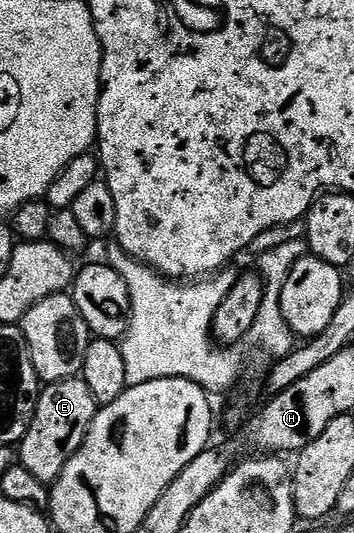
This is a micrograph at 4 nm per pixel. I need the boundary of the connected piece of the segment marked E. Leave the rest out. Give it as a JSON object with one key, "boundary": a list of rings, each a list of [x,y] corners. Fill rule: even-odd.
{"boundary":[[[80,375],[48,382],[39,395],[35,419],[31,419],[31,427],[19,446],[19,464],[27,467],[35,479],[46,483],[56,481],[63,467],[67,467],[71,455],[79,451],[98,408],[95,395],[91,395],[91,387],[87,387]]]}

